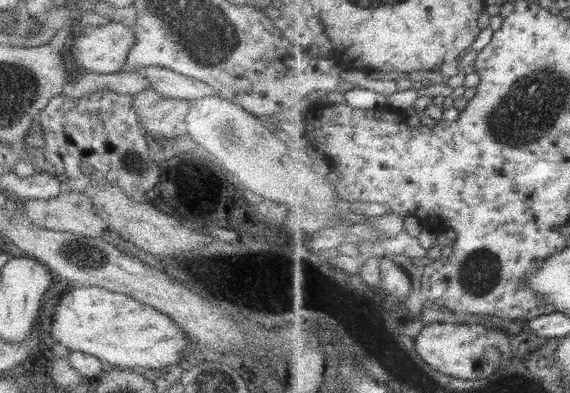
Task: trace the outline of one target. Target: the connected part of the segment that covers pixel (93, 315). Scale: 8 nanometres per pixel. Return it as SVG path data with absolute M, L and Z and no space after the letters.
M74 286L63 296L57 299L57 305L51 317L50 331L51 339L69 351L81 351L99 359L104 366L132 370L133 367L141 367L145 370L159 370L170 365L183 365L181 363L181 351L187 345L185 333L163 313L123 295L123 293L111 293L97 286Z

